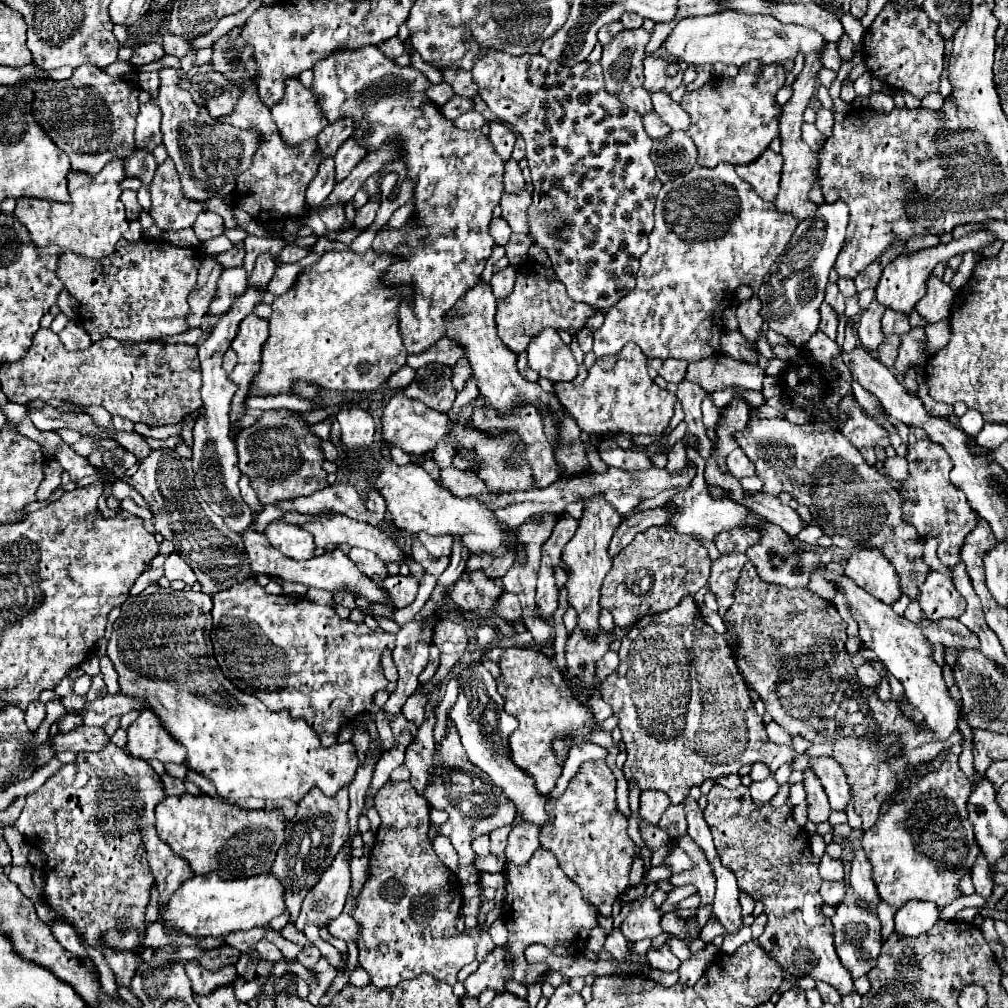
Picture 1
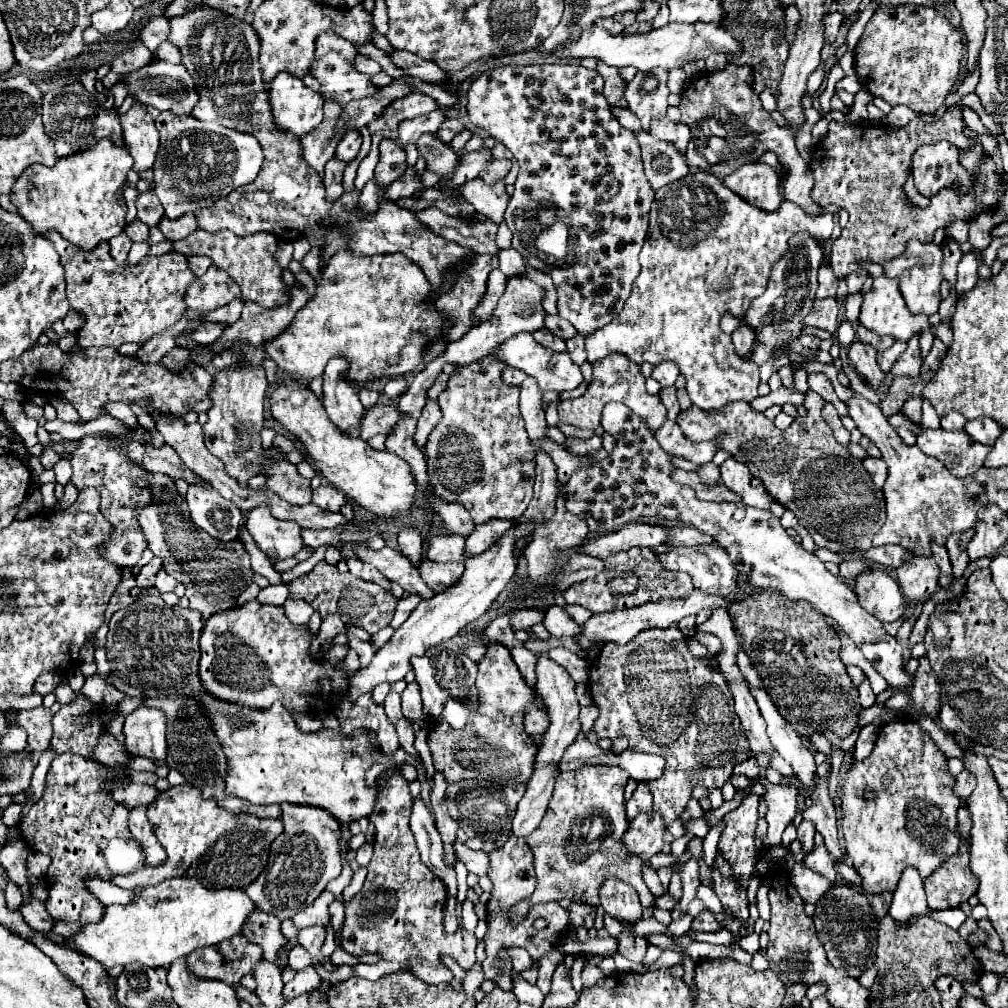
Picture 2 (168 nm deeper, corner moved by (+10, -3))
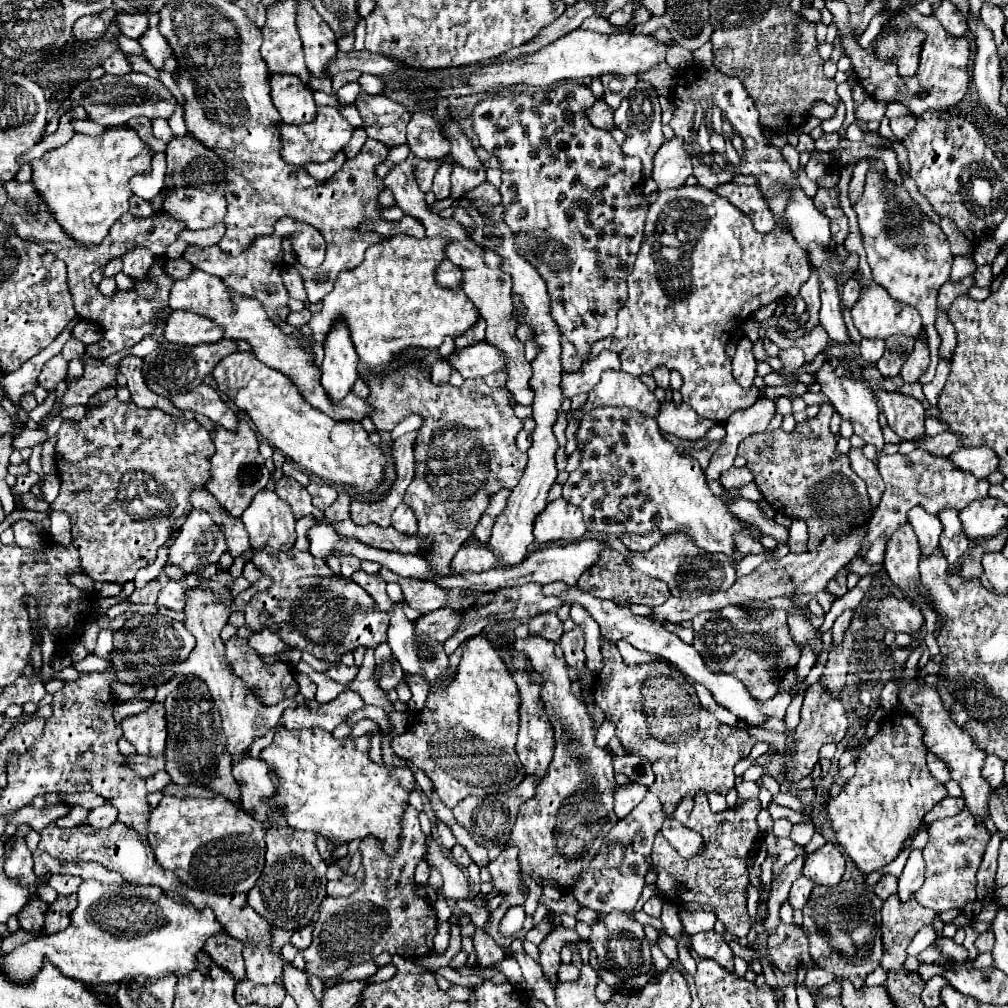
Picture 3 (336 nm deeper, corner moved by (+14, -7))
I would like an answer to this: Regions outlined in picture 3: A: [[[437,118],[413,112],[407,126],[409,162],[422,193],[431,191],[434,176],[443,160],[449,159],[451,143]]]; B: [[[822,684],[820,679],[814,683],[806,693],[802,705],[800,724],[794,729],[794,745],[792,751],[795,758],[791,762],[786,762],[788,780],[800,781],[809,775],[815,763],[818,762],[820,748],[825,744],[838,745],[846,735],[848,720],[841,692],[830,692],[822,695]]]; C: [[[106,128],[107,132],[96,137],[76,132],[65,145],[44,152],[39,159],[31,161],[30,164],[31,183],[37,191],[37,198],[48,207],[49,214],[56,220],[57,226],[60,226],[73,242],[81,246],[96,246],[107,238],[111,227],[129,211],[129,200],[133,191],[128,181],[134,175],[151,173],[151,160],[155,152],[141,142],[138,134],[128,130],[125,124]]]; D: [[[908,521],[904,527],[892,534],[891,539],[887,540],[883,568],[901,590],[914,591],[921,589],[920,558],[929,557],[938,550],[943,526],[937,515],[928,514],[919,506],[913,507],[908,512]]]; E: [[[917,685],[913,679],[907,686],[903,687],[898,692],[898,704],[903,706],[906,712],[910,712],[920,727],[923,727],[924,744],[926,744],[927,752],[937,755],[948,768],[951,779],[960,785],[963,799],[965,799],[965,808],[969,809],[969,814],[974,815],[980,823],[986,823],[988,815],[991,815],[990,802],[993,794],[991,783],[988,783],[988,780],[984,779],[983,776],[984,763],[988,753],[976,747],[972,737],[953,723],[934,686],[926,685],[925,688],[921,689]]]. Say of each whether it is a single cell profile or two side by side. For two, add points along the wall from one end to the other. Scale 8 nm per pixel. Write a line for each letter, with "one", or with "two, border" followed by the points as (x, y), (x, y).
A: two, border (410, 154), (412, 153), (422, 159), (442, 161)
B: one
C: one
D: two, border (909, 521), (917, 538), (923, 555)
E: one

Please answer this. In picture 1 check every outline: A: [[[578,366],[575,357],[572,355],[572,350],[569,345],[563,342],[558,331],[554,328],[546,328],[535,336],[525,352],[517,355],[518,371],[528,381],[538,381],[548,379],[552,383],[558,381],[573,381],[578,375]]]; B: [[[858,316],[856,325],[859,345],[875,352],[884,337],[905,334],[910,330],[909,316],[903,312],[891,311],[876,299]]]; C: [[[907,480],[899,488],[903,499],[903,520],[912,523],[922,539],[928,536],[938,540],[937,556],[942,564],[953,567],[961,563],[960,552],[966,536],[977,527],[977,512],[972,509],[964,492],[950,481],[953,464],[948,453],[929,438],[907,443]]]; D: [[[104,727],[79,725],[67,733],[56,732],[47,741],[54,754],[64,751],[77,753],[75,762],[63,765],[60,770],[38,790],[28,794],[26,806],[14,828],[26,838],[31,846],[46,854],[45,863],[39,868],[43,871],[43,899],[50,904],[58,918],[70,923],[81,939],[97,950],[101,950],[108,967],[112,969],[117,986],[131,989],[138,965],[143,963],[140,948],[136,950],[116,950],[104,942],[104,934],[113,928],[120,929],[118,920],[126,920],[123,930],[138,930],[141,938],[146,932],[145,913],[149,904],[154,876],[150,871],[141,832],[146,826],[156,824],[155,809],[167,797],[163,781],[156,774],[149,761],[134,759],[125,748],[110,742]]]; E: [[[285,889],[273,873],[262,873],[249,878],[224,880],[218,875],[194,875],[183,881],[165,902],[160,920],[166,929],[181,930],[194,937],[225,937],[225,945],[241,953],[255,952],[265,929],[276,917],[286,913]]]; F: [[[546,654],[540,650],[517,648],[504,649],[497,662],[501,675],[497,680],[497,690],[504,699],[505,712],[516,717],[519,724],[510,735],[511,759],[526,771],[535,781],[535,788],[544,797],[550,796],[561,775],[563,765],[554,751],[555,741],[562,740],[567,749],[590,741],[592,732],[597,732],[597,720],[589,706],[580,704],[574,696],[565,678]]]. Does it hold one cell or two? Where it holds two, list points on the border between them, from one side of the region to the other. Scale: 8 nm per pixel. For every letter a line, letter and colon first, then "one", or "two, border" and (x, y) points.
A: two, border (525, 351), (526, 362), (538, 374), (539, 378)
B: two, border (887, 309), (880, 321), (880, 329), (885, 336)
C: one
D: two, border (110, 743), (108, 742), (97, 751), (80, 751), (77, 753)
E: two, border (263, 928), (257, 926), (247, 930), (237, 930), (224, 936)
F: one

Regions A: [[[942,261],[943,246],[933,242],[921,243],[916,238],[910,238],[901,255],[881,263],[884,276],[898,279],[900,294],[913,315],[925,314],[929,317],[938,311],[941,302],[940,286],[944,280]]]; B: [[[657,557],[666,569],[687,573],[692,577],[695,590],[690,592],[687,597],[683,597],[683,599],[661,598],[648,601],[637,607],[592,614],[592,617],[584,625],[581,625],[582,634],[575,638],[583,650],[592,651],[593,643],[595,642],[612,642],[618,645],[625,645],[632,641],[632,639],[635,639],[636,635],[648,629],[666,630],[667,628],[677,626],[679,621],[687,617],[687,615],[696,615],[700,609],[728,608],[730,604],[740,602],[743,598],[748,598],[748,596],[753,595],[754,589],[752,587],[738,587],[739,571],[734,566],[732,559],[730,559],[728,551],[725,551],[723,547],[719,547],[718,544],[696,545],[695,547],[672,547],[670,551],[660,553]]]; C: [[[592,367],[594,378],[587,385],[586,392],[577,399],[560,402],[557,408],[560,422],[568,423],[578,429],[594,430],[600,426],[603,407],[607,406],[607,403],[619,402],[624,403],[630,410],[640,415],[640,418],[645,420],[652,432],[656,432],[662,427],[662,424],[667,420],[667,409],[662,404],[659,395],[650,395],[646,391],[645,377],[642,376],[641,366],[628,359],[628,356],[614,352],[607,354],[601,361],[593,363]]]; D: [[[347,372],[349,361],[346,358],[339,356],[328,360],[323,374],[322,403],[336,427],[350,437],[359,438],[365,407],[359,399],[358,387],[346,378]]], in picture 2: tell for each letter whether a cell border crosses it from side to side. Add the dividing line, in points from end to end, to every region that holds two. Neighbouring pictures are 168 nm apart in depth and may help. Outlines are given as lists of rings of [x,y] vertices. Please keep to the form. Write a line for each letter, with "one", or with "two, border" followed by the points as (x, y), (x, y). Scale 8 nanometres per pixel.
A: one
B: two, border (737, 587), (725, 595), (707, 593), (699, 589), (695, 590)
C: one
D: one

